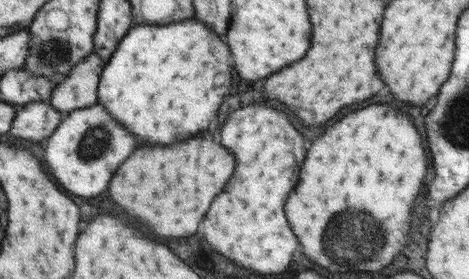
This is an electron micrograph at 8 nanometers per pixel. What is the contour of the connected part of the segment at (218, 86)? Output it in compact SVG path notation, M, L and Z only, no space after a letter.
M188 18L174 23L169 23L167 26L151 24L147 22L138 22L128 30L128 34L119 42L115 53L110 57L109 64L103 68L100 81L98 84L98 102L101 106L105 107L105 110L111 114L115 114L115 118L119 118L119 122L123 122L123 126L131 126L131 130L135 130L135 134L139 134L139 144L173 144L175 140L187 140L189 136L197 136L199 132L207 130L209 122L217 116L217 110L223 102L223 96L227 94L227 88L233 80L233 58L231 58L231 52L229 52L229 46L209 28L205 26L203 22L199 22L199 19Z

